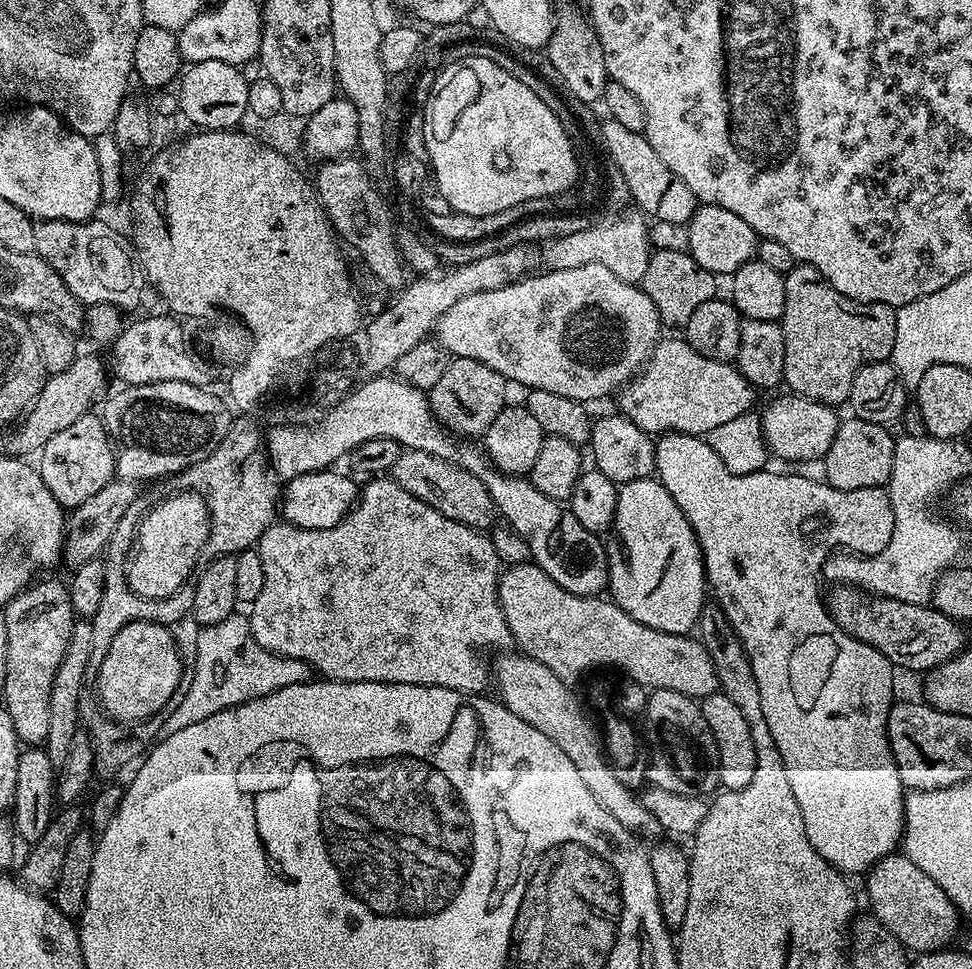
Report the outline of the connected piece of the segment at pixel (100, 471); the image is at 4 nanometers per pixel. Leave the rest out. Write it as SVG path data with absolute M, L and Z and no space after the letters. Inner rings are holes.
M99 415L80 416L78 422L58 430L38 453L38 471L46 490L54 494L61 508L71 510L93 497L116 476L116 453L108 429Z

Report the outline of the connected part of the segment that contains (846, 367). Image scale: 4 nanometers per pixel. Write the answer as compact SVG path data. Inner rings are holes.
M797 263L784 276L786 306L782 327L786 338L784 384L795 395L840 406L850 394L854 374L862 366L891 357L896 309L889 304L863 304L838 294L820 280L818 270Z

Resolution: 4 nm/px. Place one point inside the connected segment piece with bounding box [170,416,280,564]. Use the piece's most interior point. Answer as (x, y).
(241, 502)

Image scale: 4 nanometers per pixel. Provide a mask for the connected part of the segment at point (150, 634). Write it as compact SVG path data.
M146 620L122 626L122 630L114 634L110 646L104 649L102 662L94 672L101 706L113 716L109 716L113 721L124 726L136 726L153 719L163 713L181 691L186 676L186 664L184 668L183 663L180 648L166 626Z

